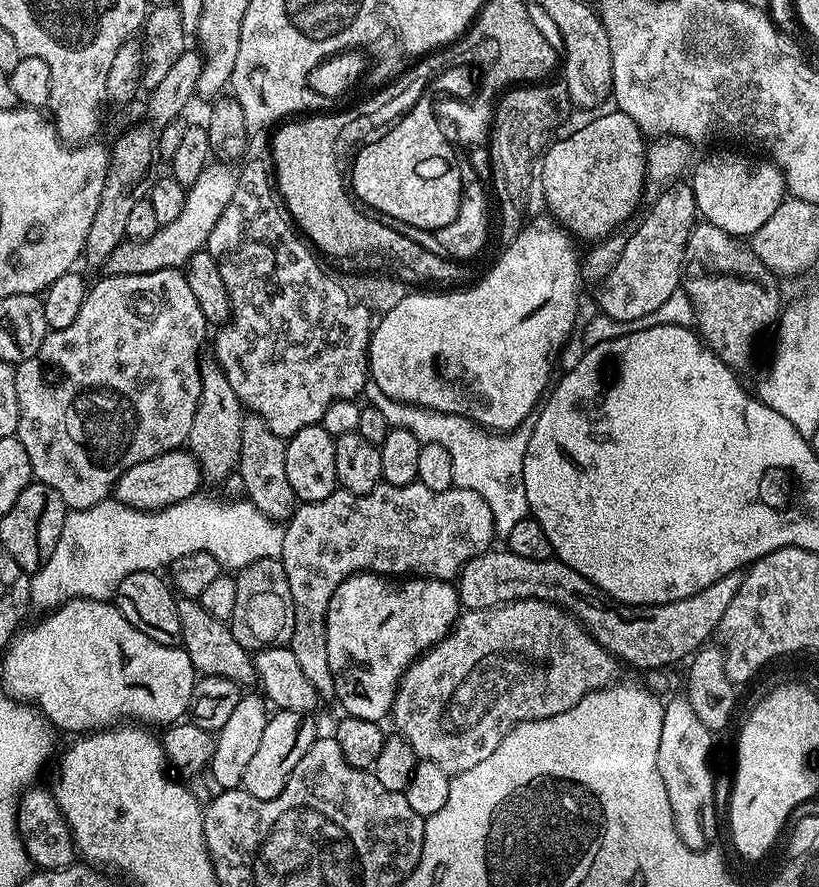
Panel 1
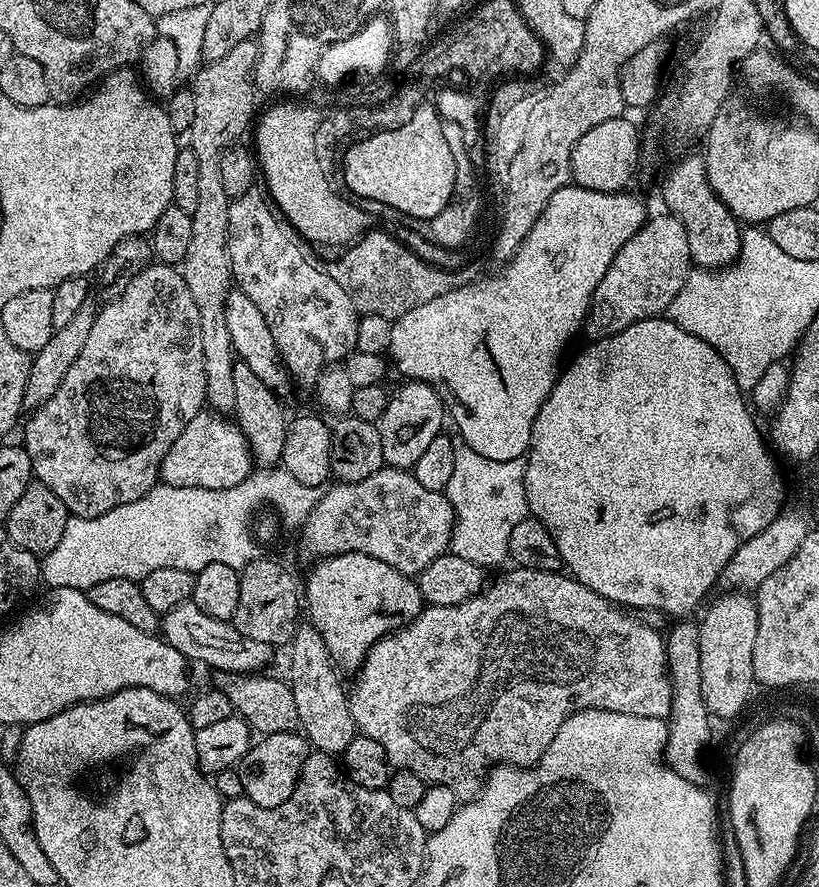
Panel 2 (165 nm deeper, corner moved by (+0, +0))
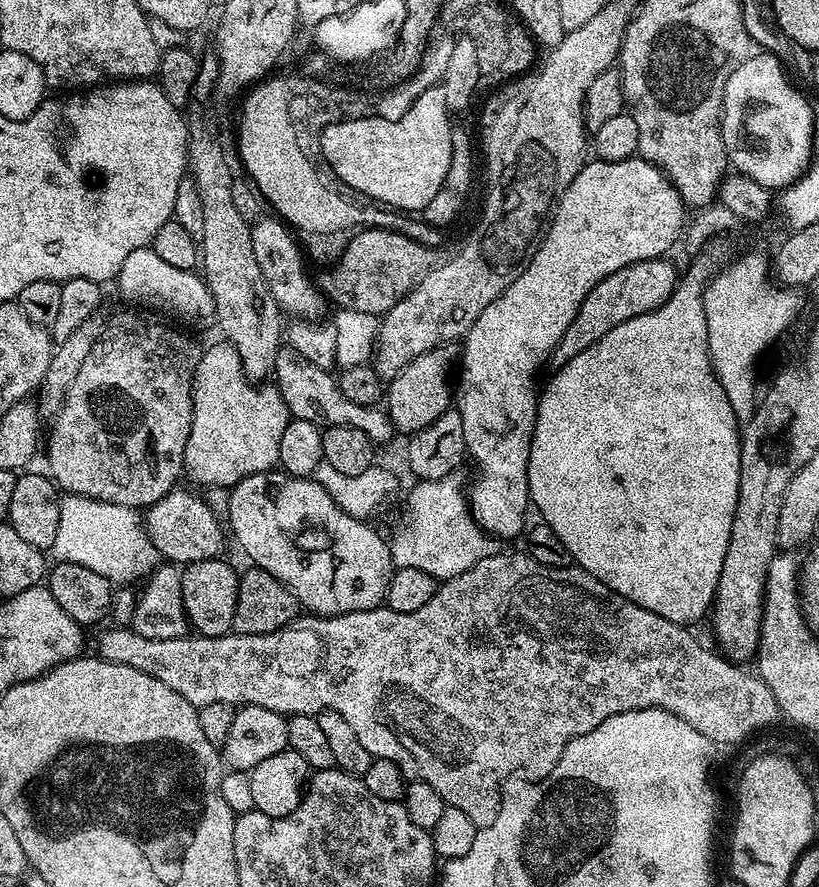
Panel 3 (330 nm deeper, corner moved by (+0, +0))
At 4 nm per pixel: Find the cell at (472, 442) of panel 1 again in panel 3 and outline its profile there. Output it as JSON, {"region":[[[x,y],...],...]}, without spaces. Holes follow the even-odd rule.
{"region":[[[463,471],[437,480],[416,480],[408,492],[408,521],[391,541],[392,563],[396,568],[413,568],[443,582],[470,570],[482,558],[497,551],[498,544],[472,518]]]}

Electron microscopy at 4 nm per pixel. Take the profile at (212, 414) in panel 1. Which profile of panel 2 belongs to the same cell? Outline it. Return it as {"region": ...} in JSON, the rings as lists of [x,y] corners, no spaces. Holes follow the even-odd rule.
{"region":[[[255,39],[243,40],[230,50],[223,58],[209,60],[196,72],[191,81],[195,113],[190,129],[190,147],[198,154],[198,207],[192,213],[192,233],[190,247],[186,249],[186,258],[182,265],[184,281],[190,286],[190,294],[194,297],[194,306],[198,306],[198,322],[202,329],[202,362],[206,362],[206,404],[209,409],[221,414],[228,414],[236,407],[234,394],[234,366],[238,357],[232,350],[230,329],[226,327],[226,298],[234,287],[230,254],[228,253],[228,227],[230,226],[230,197],[222,186],[222,154],[237,143],[236,140],[244,131],[249,131],[256,110],[254,102],[257,85],[254,83],[256,59],[260,53],[259,43]]]}

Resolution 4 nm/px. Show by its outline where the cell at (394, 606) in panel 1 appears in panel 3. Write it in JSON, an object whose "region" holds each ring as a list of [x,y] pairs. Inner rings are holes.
{"region":[[[283,470],[259,472],[250,478],[242,478],[242,482],[228,492],[226,524],[231,539],[232,536],[236,539],[237,546],[252,559],[251,563],[281,580],[296,595],[297,601],[308,607],[305,609],[309,613],[341,616],[379,608],[385,603],[394,571],[391,543],[387,539],[384,541],[371,528],[371,523],[346,514],[338,502],[318,486],[315,478],[290,476]]]}

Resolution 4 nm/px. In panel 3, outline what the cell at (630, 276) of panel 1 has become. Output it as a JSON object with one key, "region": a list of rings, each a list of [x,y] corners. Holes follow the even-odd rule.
{"region":[[[661,258],[634,262],[598,282],[598,286],[586,294],[578,314],[574,314],[574,322],[566,326],[566,334],[562,334],[558,346],[552,351],[551,363],[559,366],[570,362],[570,358],[575,358],[577,354],[582,354],[582,350],[594,346],[602,334],[610,334],[614,326],[622,326],[622,322],[638,318],[638,314],[650,314],[650,310],[665,304],[672,297],[678,279],[678,271],[670,261],[671,259]]]}

